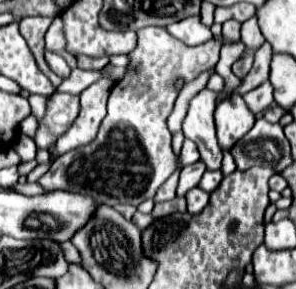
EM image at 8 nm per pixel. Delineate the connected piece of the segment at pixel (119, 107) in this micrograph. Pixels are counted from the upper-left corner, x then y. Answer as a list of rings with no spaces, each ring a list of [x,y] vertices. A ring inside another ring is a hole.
[[[147,26],[137,30],[137,38],[139,38],[137,50],[129,54],[131,62],[137,62],[137,70],[125,74],[125,78],[113,86],[107,102],[107,116],[99,128],[97,138],[81,148],[75,148],[55,158],[49,172],[43,176],[43,180],[39,180],[39,184],[43,184],[47,190],[67,190],[67,192],[87,194],[93,200],[107,206],[117,206],[117,204],[139,206],[143,200],[153,198],[159,186],[177,170],[175,154],[157,152],[157,148],[161,150],[171,148],[171,132],[167,130],[167,116],[171,114],[173,102],[177,98],[177,92],[173,90],[173,80],[183,78],[185,82],[189,82],[189,76],[195,76],[193,70],[189,72],[189,66],[199,66],[199,46],[193,48],[185,46],[181,40],[173,38],[167,32],[167,28],[161,26]],[[125,162],[131,162],[131,172],[125,172],[129,170],[125,168]]]

